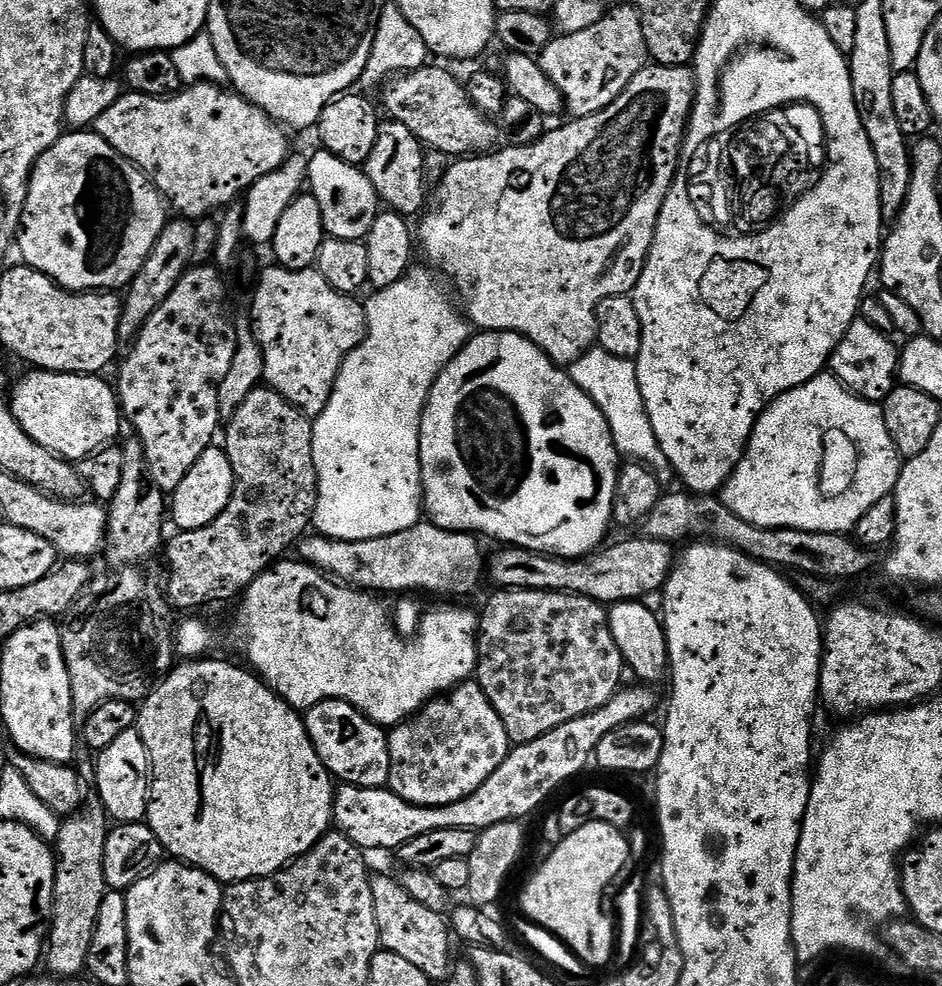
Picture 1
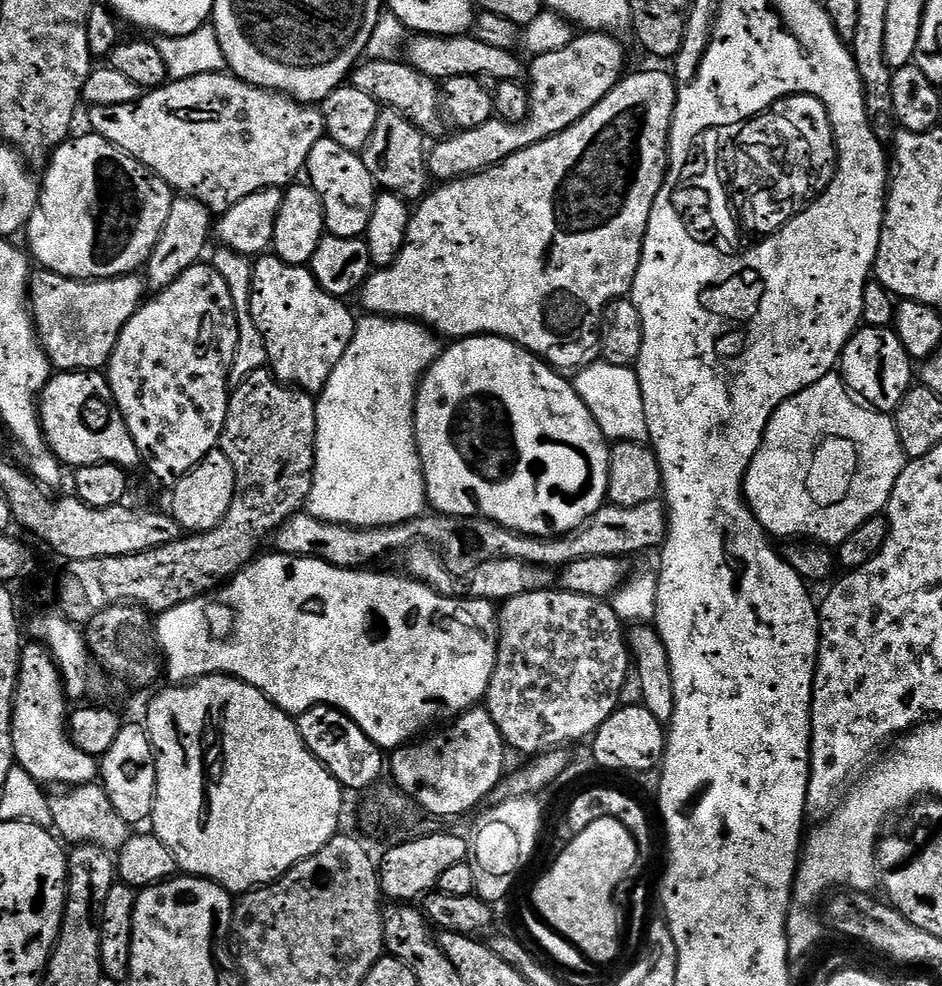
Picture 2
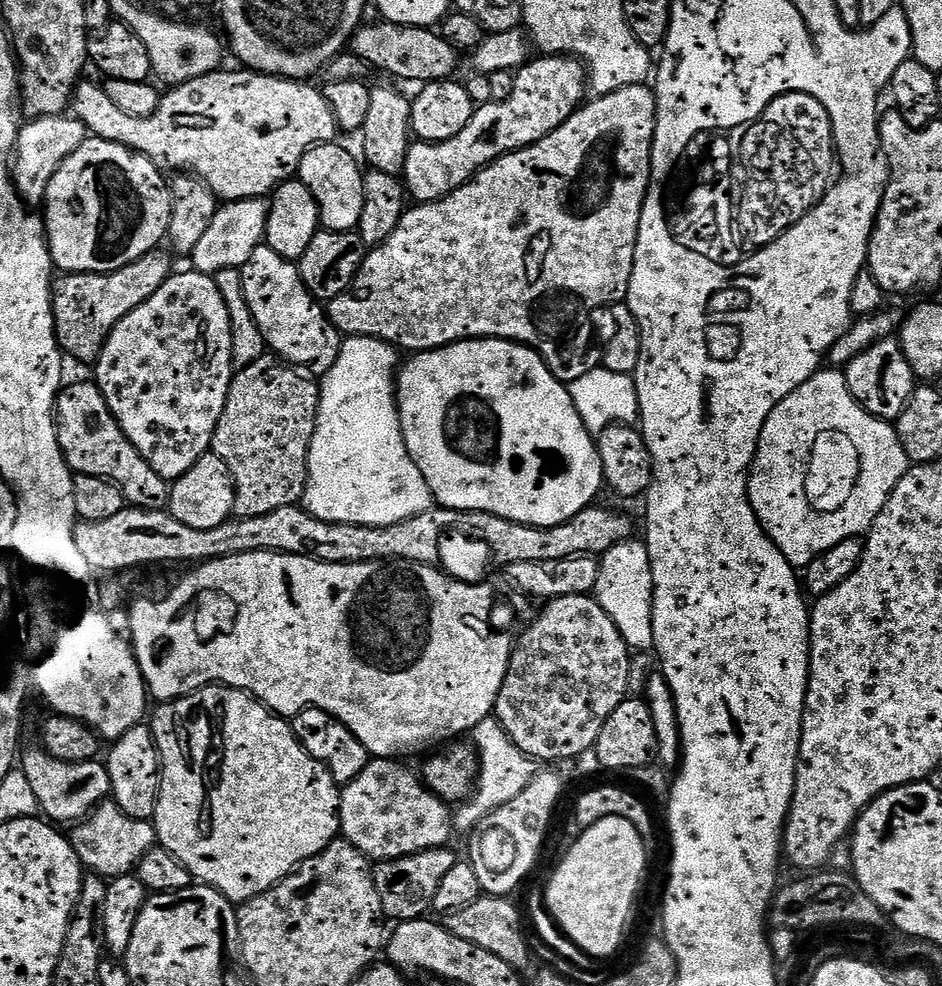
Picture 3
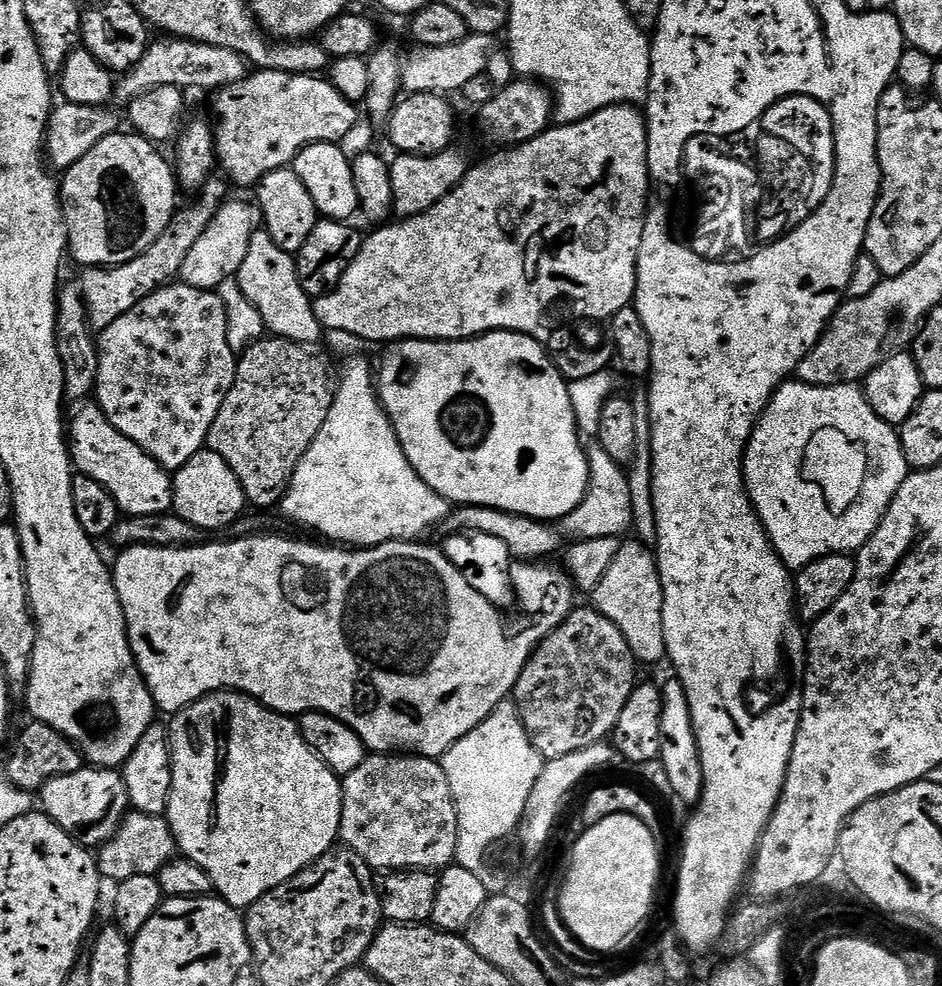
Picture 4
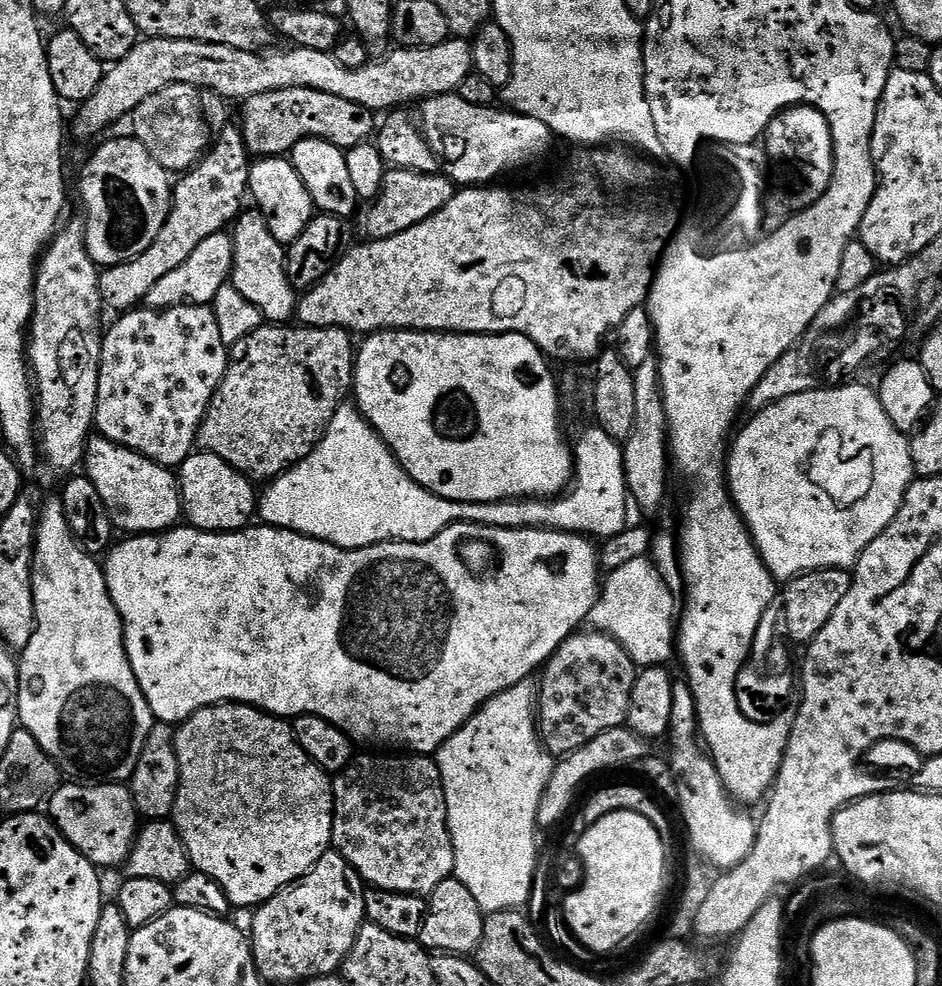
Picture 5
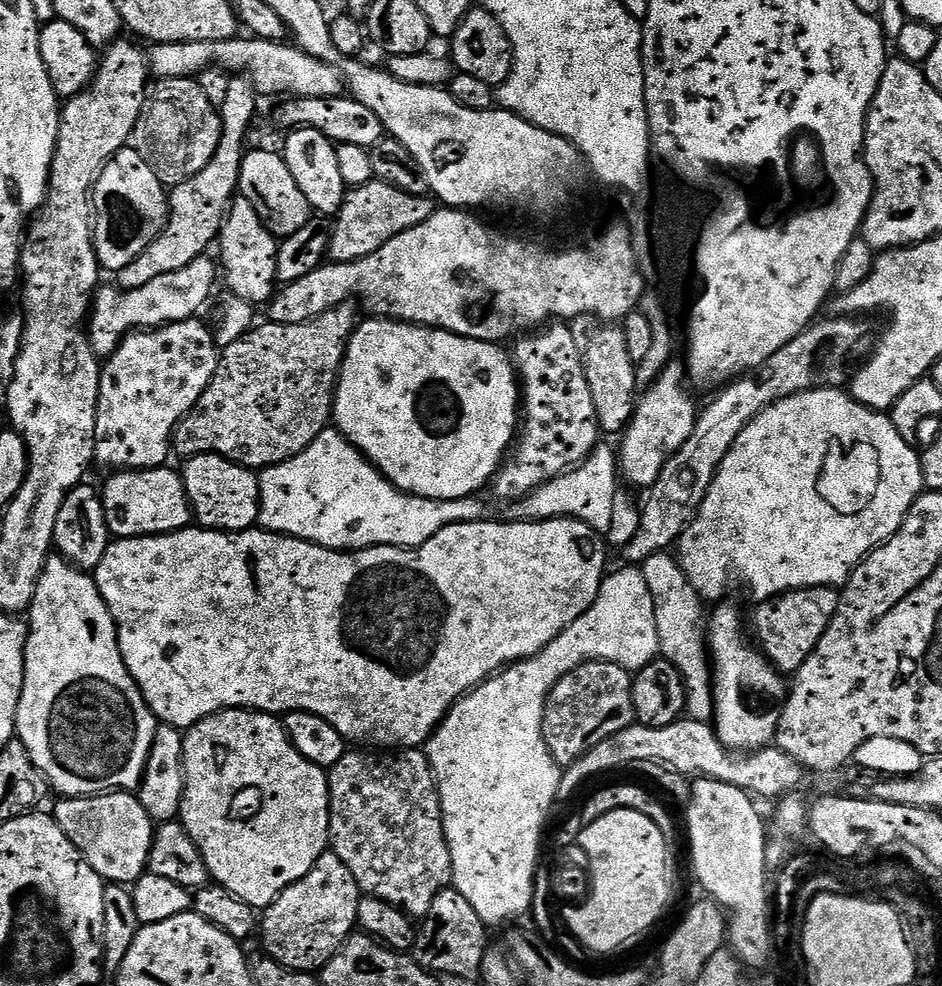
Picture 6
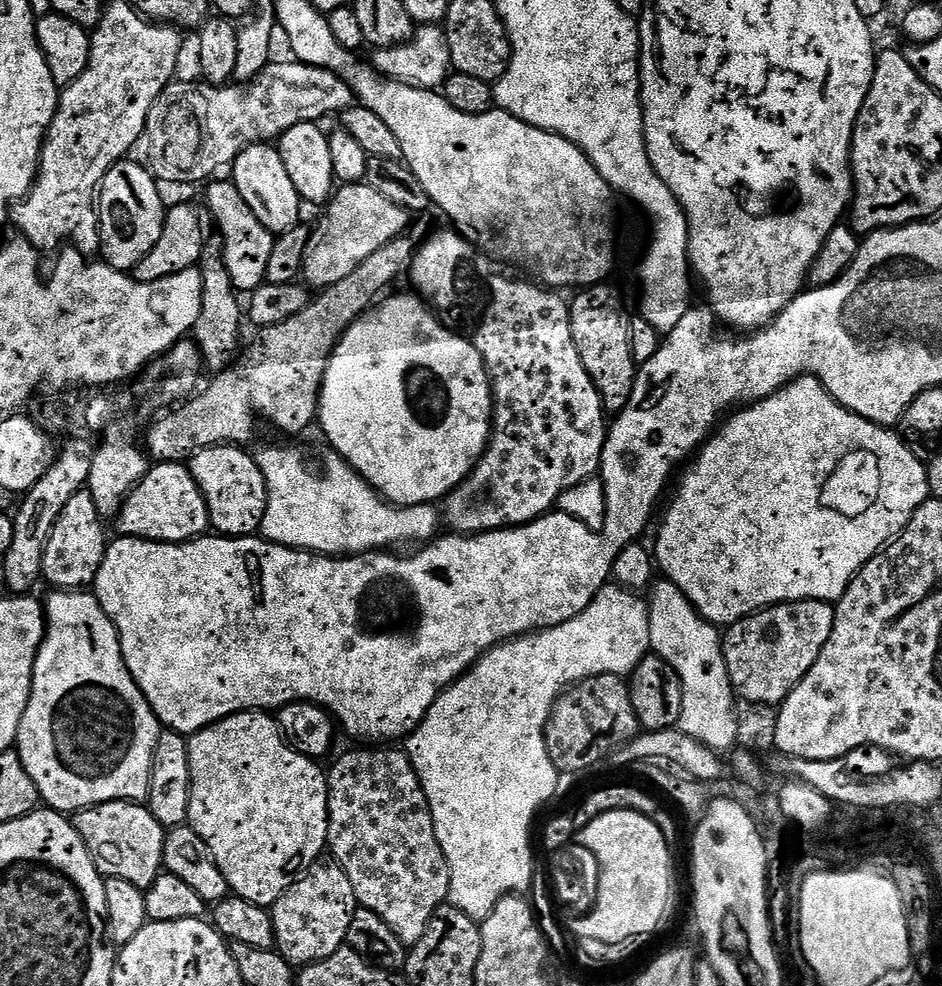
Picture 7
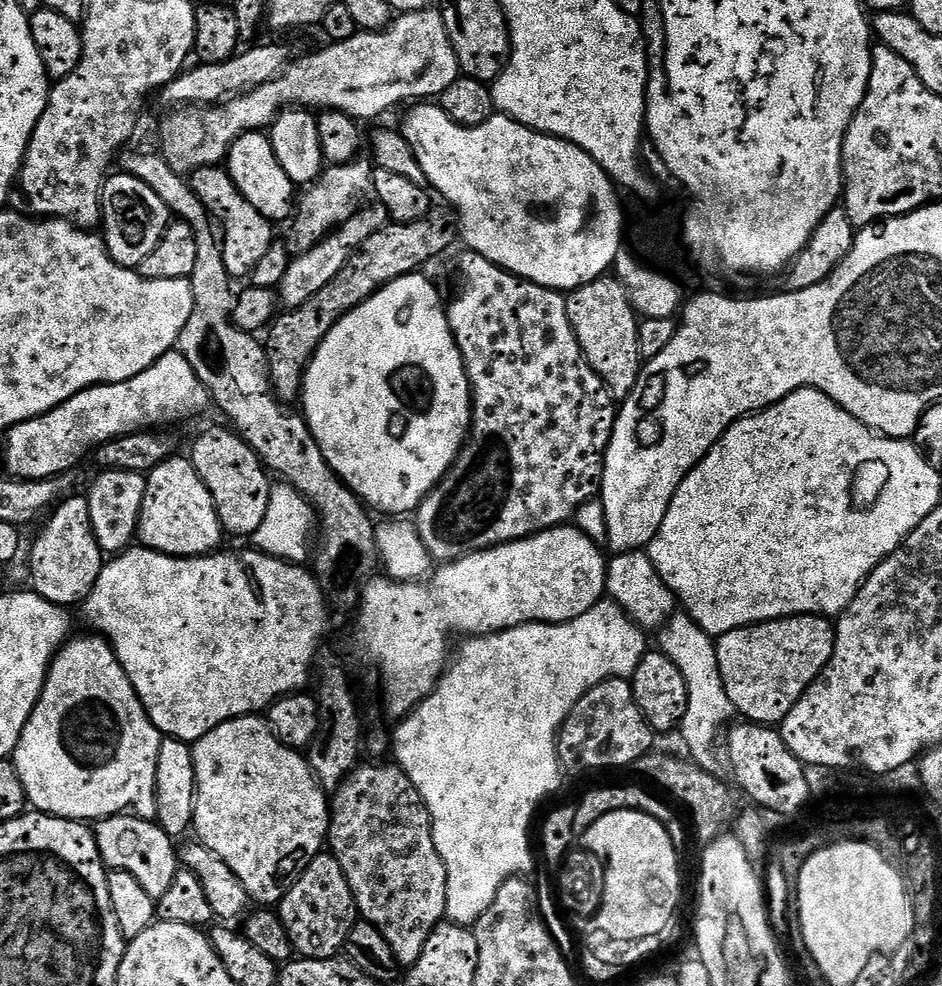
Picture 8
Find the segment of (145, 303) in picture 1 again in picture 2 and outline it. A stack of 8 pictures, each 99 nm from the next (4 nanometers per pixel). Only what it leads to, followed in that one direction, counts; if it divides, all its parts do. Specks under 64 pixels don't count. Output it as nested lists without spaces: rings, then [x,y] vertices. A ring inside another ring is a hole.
[[[177,195],[170,206],[170,214],[166,218],[166,226],[162,226],[162,234],[154,246],[146,265],[146,284],[153,293],[159,293],[185,274],[194,265],[201,263],[204,251],[207,253],[208,239],[214,236],[214,213],[202,202],[189,196]]]

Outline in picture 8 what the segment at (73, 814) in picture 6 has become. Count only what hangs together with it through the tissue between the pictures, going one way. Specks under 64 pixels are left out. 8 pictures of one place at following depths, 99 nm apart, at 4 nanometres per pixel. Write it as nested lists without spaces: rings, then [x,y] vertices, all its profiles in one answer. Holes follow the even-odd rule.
[[[125,814],[95,821],[94,831],[100,857],[109,869],[134,874],[152,900],[160,900],[162,894],[166,894],[178,870],[178,848],[173,837],[166,835],[159,824]]]

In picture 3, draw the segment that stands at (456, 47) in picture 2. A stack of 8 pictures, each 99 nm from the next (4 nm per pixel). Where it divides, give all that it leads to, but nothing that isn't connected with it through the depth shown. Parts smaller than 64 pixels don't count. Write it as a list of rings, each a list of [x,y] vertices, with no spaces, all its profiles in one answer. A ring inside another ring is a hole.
[[[365,23],[352,35],[350,51],[363,60],[369,69],[381,68],[400,80],[417,80],[420,86],[432,80],[451,80],[457,75],[456,67],[462,59],[461,53],[442,39],[439,31],[405,24],[379,23]]]

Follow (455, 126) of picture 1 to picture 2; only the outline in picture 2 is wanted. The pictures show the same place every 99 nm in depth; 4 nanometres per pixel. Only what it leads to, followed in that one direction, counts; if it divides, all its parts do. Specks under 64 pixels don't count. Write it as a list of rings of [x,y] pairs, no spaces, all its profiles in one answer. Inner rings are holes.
[[[365,59],[356,65],[350,73],[350,82],[354,90],[363,90],[370,94],[385,109],[400,112],[425,137],[440,138],[446,132],[446,120],[440,107],[441,85],[431,80],[426,74],[414,70],[407,62],[394,60],[370,60]]]

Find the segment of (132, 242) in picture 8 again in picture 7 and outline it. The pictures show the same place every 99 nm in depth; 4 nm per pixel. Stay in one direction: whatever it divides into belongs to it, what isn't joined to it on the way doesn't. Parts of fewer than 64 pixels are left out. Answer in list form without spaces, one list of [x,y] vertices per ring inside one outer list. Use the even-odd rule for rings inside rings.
[[[125,158],[106,174],[98,193],[100,214],[100,252],[103,263],[111,268],[131,270],[162,238],[166,203],[160,197],[161,185],[143,163],[135,164]],[[141,164],[141,165],[140,165]]]

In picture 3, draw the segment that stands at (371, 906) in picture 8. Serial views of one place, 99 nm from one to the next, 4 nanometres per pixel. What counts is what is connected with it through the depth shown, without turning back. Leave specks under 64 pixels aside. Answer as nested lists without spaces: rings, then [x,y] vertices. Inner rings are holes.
[[[369,759],[366,770],[362,770],[362,774],[358,774],[358,778],[349,784],[343,785],[340,793],[340,830],[343,839],[349,840],[369,861],[397,860],[410,854],[443,848],[454,833],[453,809],[425,786],[417,769],[415,772],[404,764],[407,763],[399,759]]]

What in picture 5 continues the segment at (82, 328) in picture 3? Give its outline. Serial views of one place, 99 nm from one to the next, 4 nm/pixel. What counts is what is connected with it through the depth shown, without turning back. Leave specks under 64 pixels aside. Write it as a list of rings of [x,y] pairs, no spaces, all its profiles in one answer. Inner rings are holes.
[[[229,122],[211,141],[210,147],[204,153],[200,163],[195,168],[183,173],[175,181],[172,190],[172,208],[168,212],[162,230],[158,230],[158,238],[154,238],[154,242],[149,248],[142,250],[142,254],[138,254],[138,258],[134,258],[125,264],[113,264],[101,271],[100,293],[104,299],[105,309],[111,310],[113,308],[116,314],[123,314],[143,305],[148,299],[150,290],[154,290],[154,285],[161,278],[166,278],[166,274],[178,270],[178,266],[182,266],[182,262],[186,262],[186,258],[190,258],[190,254],[194,254],[194,250],[198,250],[199,244],[206,242],[206,238],[210,238],[210,234],[225,231],[245,207],[244,196],[246,200],[249,195],[249,167],[250,153],[244,141],[244,129],[237,125],[235,128],[235,123]]]

